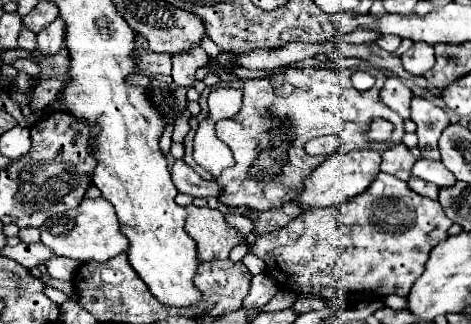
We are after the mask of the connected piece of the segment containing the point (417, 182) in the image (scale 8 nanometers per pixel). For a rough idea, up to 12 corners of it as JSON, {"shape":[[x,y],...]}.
{"shape":[[410,178],[408,184],[414,192],[426,198],[438,200],[436,184]]}

